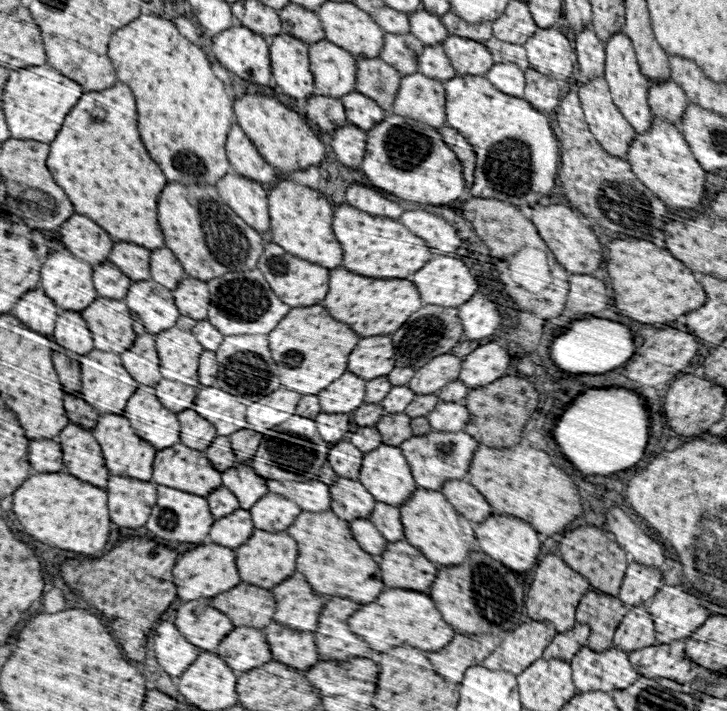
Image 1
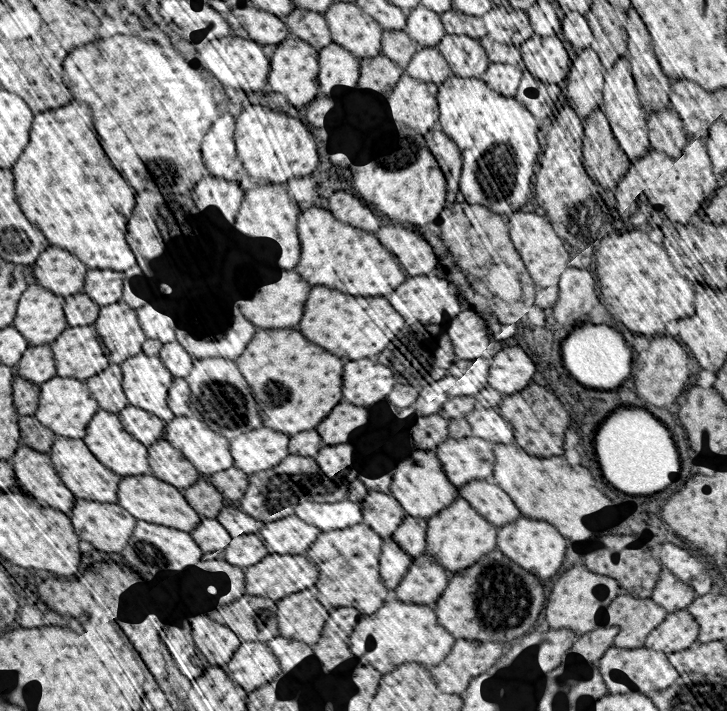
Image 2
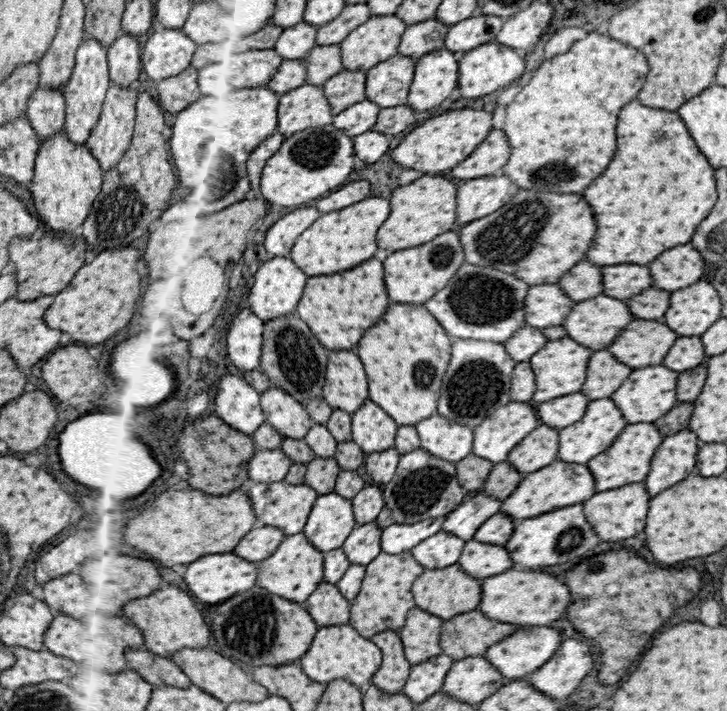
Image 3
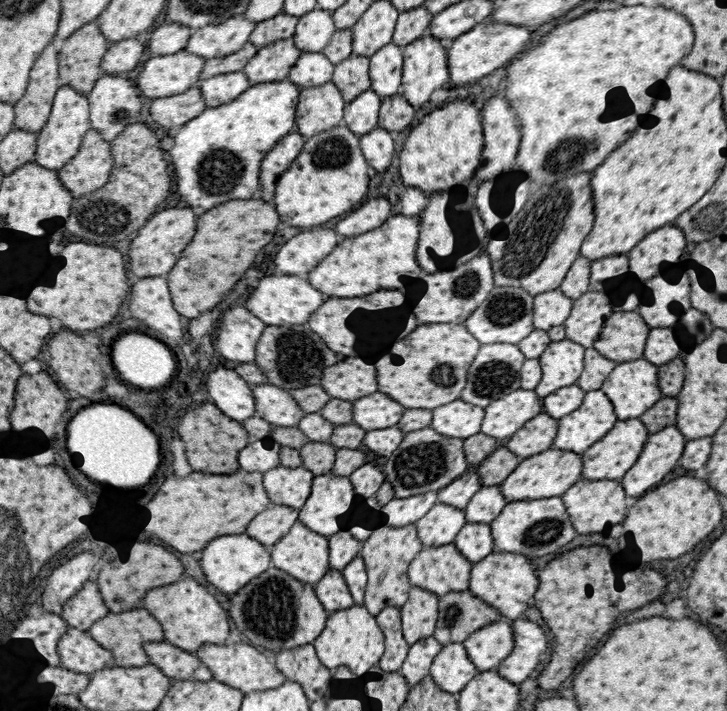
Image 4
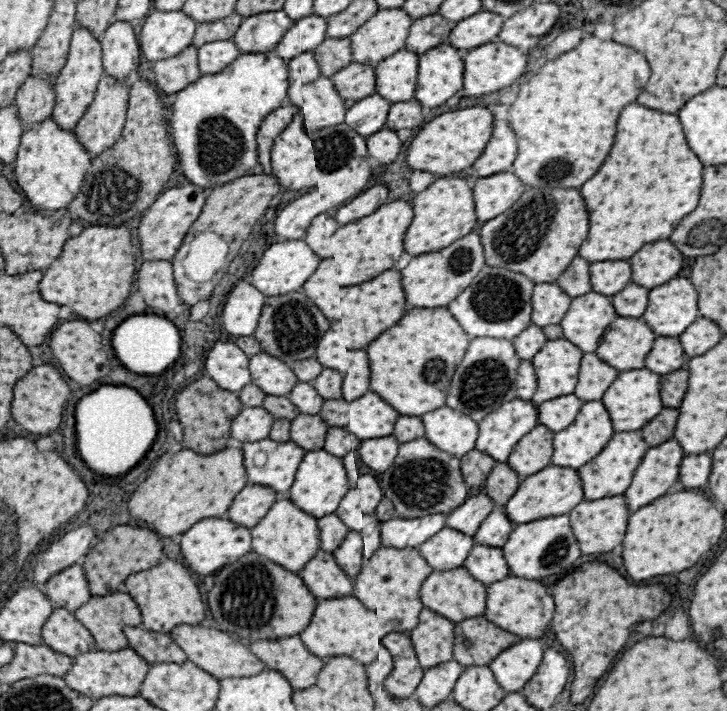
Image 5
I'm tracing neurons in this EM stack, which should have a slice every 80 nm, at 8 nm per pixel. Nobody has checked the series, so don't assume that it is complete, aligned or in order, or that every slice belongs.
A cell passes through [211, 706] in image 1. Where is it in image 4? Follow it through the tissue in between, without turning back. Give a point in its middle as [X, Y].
[488, 700]

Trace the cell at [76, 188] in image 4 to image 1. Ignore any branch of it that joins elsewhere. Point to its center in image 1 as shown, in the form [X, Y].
[610, 130]

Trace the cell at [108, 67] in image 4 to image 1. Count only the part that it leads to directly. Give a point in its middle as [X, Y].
[577, 12]

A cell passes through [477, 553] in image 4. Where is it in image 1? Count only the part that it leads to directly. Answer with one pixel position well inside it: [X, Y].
[235, 528]

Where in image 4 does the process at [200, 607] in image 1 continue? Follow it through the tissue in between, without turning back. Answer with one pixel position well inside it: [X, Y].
[486, 648]

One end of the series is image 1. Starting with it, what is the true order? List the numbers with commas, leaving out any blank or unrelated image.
1, 3, 5, 2, 4

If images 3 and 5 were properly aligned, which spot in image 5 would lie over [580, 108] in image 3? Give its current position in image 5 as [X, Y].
[581, 107]

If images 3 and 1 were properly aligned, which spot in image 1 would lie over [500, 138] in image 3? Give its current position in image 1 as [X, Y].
[232, 129]

